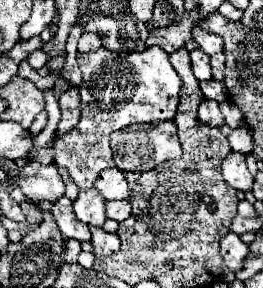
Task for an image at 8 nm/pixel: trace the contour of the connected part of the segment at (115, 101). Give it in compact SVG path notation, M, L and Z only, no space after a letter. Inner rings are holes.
M158 46L142 52L118 52L98 48L96 52L78 54L82 72L80 90L80 120L74 130L60 136L54 148L54 164L66 168L78 190L90 188L96 176L114 166L110 134L134 122L174 120L182 80L172 68L168 54Z

